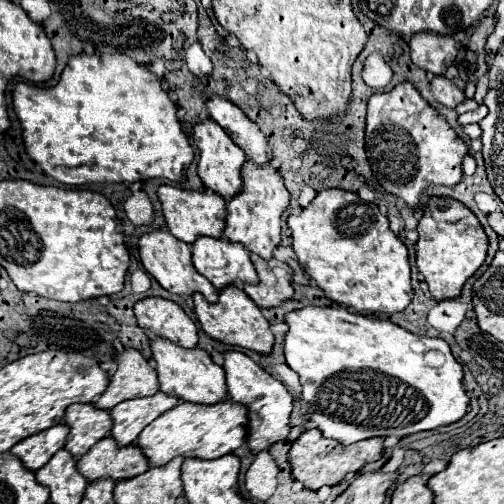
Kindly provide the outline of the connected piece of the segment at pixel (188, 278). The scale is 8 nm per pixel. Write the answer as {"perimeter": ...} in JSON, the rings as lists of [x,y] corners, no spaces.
{"perimeter":[[[156,228],[150,230],[146,234],[140,236],[138,240],[138,250],[140,250],[140,260],[146,268],[148,274],[152,274],[168,292],[172,294],[194,294],[200,292],[204,294],[204,298],[208,302],[216,302],[218,292],[216,288],[212,288],[210,280],[204,280],[204,276],[200,276],[192,264],[192,250],[186,242],[176,240],[166,228]]]}

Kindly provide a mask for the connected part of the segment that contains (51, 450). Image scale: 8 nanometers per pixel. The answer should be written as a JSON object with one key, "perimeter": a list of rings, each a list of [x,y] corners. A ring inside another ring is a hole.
{"perimeter":[[[56,424],[46,428],[46,432],[38,432],[30,438],[24,438],[20,444],[12,446],[12,454],[18,456],[26,468],[36,472],[42,468],[60,448],[66,444],[66,436],[70,434],[68,424]]]}

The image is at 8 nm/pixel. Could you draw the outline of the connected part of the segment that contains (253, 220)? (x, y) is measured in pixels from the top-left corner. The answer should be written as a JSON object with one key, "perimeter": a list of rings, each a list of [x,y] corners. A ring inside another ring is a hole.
{"perimeter":[[[250,160],[242,166],[242,190],[226,202],[226,228],[222,232],[224,238],[232,242],[244,244],[250,252],[256,252],[262,258],[272,258],[274,248],[280,244],[280,216],[288,208],[290,194],[284,186],[284,178],[280,170],[268,164],[252,164]]]}

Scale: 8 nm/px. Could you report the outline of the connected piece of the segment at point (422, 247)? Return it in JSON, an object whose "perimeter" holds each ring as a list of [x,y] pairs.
{"perimeter":[[[430,198],[422,208],[422,218],[416,230],[420,234],[416,242],[416,264],[432,298],[460,298],[462,286],[484,264],[486,258],[488,236],[482,224],[464,204],[452,198]]]}

